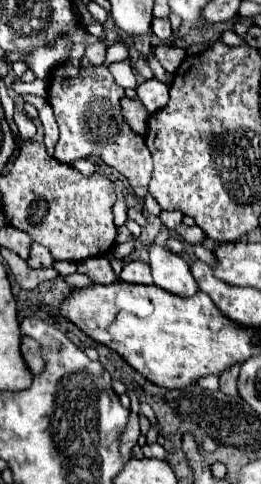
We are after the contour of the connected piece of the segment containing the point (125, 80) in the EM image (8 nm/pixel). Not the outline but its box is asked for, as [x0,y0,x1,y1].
[109,57,138,90]

